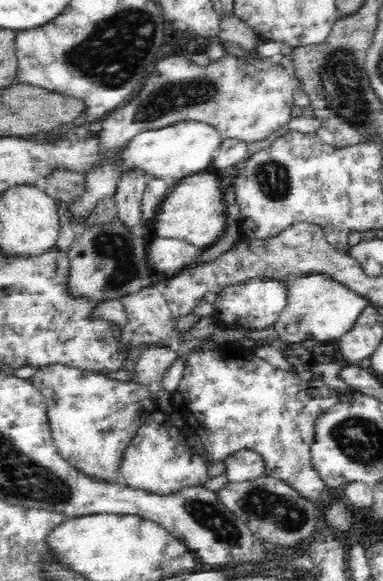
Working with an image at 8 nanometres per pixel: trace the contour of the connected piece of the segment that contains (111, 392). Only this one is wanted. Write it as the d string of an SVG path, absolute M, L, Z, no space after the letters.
M64 362L37 368L31 381L45 397L51 436L60 455L86 473L118 479L117 461L129 437L157 410L150 386L142 380L112 379Z

